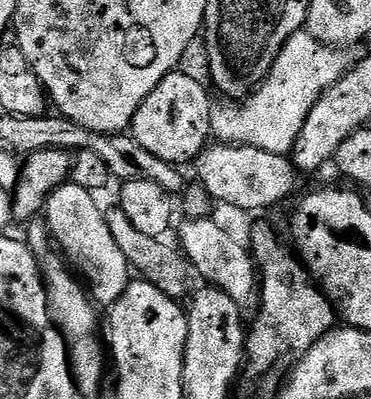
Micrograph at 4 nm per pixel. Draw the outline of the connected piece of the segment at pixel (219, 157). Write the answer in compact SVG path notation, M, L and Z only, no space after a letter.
M212 144L200 155L194 169L200 173L199 183L217 203L225 202L236 210L268 210L295 192L295 164L287 154L266 152L253 146Z

